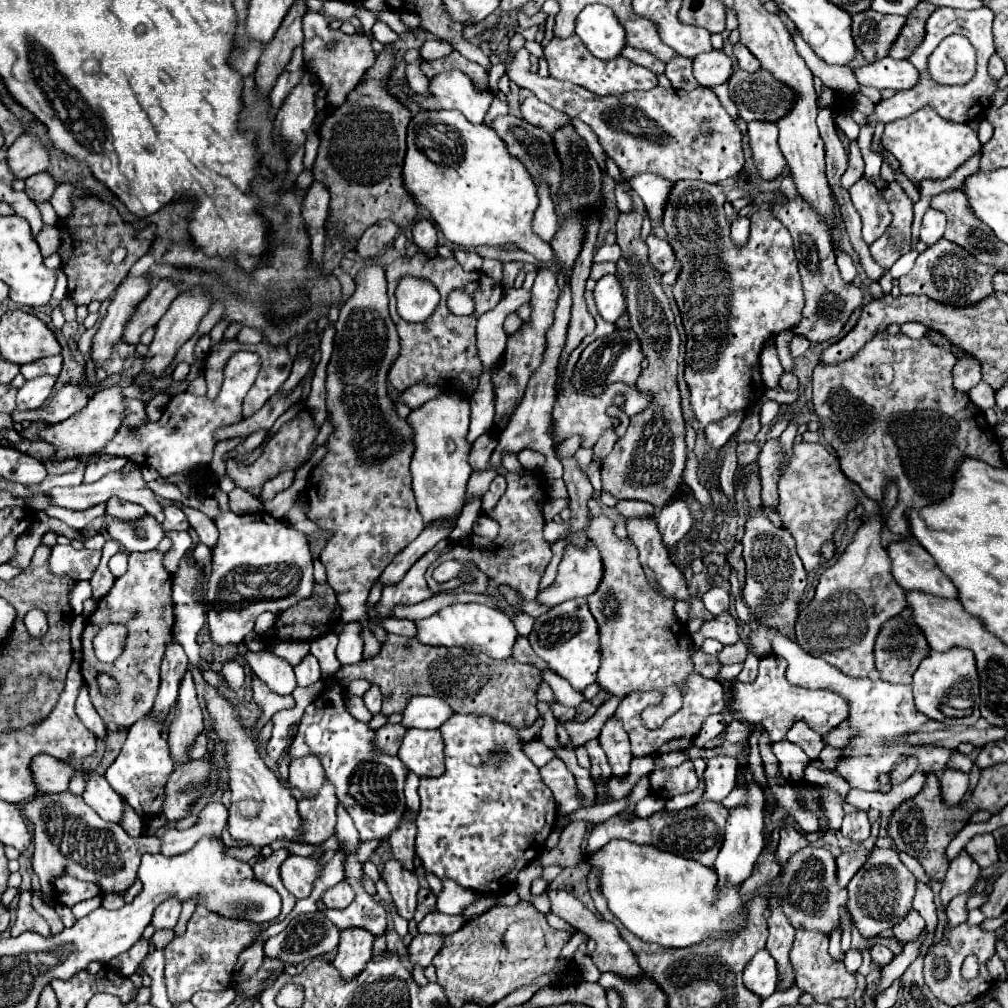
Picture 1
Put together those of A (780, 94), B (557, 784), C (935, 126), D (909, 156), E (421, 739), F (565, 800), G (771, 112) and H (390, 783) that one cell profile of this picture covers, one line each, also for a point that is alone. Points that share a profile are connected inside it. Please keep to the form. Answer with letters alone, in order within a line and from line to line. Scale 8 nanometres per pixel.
A G
B F
C D
E
H

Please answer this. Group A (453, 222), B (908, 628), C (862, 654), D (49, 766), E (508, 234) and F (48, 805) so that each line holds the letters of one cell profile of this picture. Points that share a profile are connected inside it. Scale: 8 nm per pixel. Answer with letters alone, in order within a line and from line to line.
A E
B
C
D
F

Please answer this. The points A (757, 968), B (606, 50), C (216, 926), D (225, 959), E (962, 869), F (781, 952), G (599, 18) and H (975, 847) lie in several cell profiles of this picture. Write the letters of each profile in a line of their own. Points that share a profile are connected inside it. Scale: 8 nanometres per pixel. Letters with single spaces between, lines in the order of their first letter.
A
B G
C D
E
F
H

